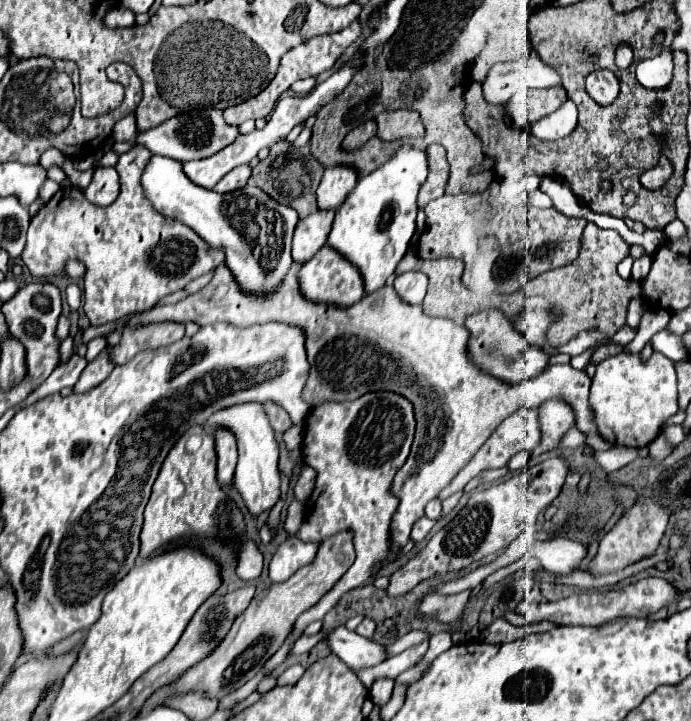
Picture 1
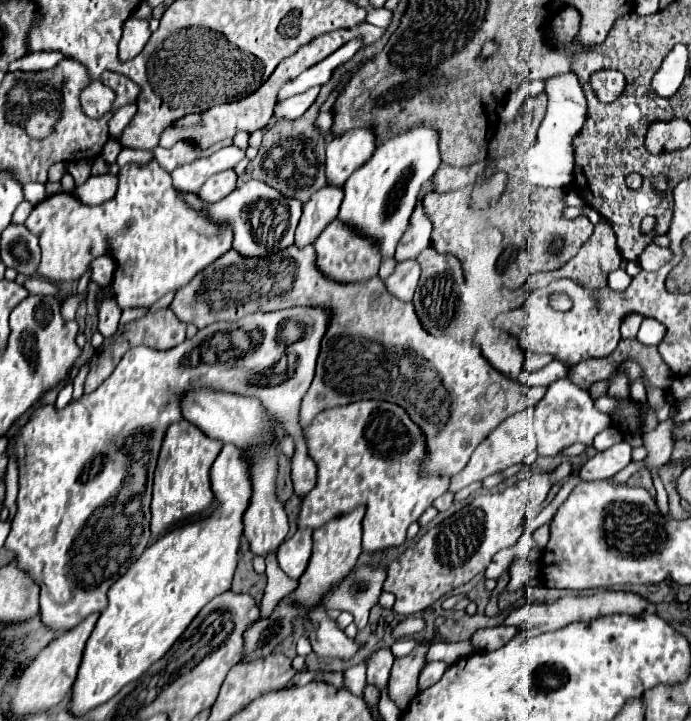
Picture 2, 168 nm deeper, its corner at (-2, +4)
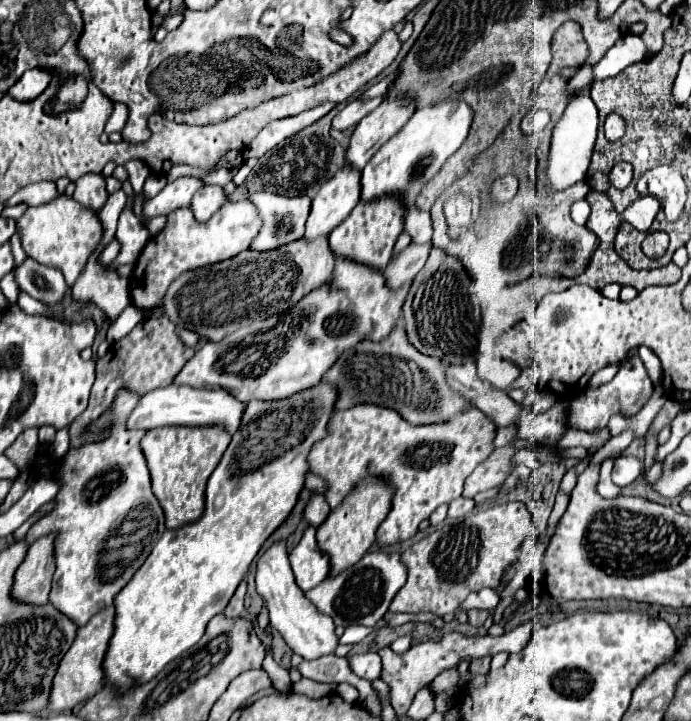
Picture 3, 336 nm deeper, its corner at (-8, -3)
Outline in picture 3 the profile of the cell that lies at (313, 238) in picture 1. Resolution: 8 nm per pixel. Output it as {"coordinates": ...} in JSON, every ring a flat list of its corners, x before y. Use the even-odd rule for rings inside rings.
{"coordinates":[[346,165,328,183,322,185,312,201,312,211,306,223,306,241,328,237,360,201,360,173]]}

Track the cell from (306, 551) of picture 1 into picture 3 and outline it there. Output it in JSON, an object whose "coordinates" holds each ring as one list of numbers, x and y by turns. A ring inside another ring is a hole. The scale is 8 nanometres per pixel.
{"coordinates":[[308,527,300,543,290,553,290,565,296,577,296,583,302,591,308,591,322,583,330,571,330,559,316,545,316,527]]}

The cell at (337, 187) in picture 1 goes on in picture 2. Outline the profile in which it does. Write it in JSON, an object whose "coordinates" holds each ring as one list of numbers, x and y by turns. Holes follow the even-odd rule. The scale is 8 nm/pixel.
{"coordinates":[[352,128,334,138,326,148,328,184,342,186,356,168,366,164,374,150,376,136,370,128]]}

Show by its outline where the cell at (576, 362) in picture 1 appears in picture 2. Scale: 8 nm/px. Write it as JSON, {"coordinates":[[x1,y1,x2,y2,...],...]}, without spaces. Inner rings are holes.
{"coordinates":[[550,362,548,366,544,366,542,370,538,372,532,372,532,374,522,374,520,380,524,378,524,384,528,386,550,386,554,380,562,378,562,376,568,376,568,368,562,364,562,362]]}

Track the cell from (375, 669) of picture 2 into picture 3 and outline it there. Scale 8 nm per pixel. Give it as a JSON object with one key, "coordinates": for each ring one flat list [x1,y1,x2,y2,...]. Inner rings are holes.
{"coordinates":[[362,653,356,657,350,657,350,667,352,671,368,681,376,681,382,675,382,659,378,653]]}

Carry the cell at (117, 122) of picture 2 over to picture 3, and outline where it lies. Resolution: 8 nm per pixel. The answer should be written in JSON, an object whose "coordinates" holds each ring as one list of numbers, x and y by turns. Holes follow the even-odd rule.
{"coordinates":[[116,103,114,111,106,123,106,133,114,133,114,131,122,131,124,123,128,123,128,107,124,107,124,103]]}

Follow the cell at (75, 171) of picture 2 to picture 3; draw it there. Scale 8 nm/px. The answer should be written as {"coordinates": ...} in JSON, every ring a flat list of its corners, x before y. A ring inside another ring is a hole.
{"coordinates":[[86,173,74,185,76,185,76,191,72,197,78,203,82,203,84,207,98,211,104,205,104,199,108,197,108,193,106,193,106,183,104,183,102,175]]}

